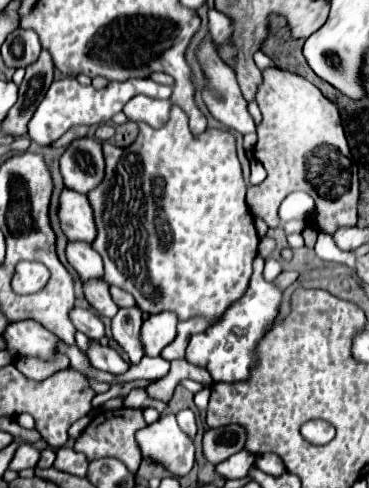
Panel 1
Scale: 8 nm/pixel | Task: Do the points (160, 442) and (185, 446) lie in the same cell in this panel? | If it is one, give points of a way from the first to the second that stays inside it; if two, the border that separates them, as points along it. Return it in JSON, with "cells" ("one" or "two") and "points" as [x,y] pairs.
{"cells":"one","points":[[172,439]]}

